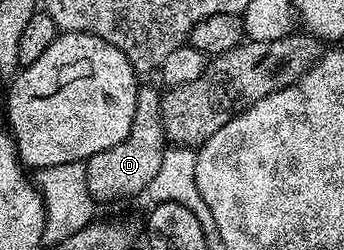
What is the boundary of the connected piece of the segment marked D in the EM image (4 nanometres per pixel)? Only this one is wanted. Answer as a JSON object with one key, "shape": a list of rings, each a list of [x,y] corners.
{"shape":[[[141,84],[136,91],[136,110],[130,135],[126,135],[122,143],[114,143],[114,147],[98,151],[98,155],[88,158],[86,183],[90,187],[90,195],[97,202],[116,201],[119,197],[132,197],[135,193],[143,194],[154,175],[158,175],[158,167],[162,167],[162,155],[166,148],[162,101],[161,90]]]}

